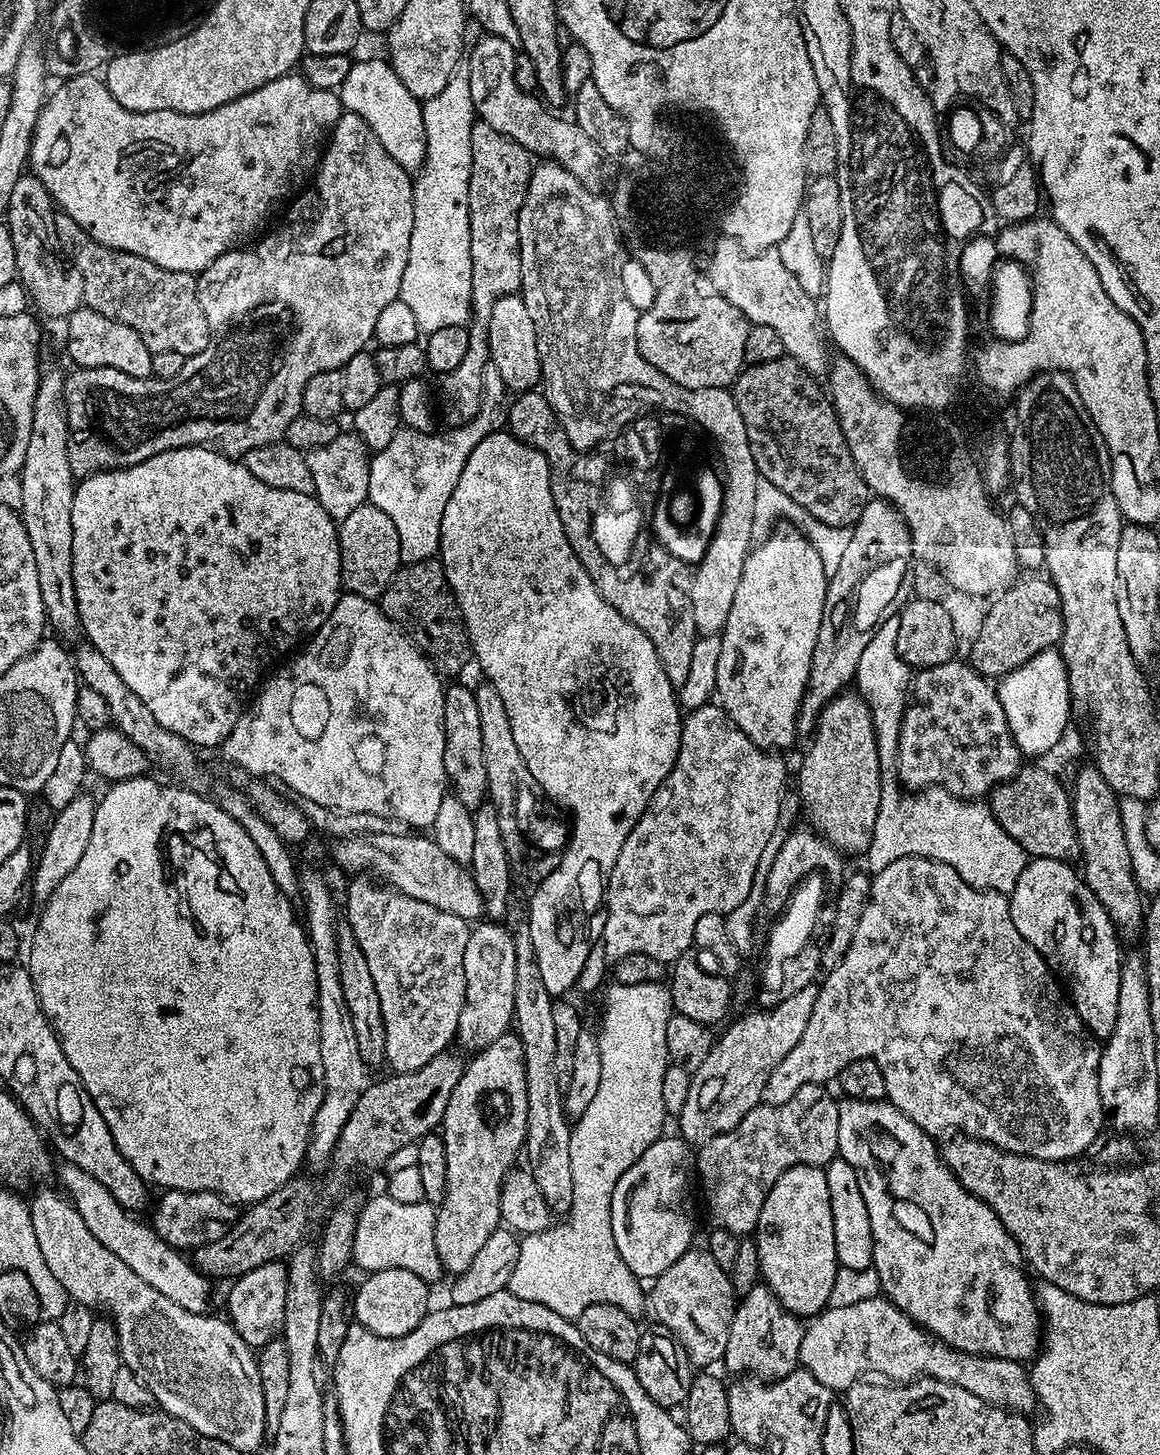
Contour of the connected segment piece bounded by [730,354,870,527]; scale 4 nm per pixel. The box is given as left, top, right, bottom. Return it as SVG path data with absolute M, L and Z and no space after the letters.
M785 354L774 360L748 364L736 377L736 383L730 391L738 406L738 414L742 414L746 438L750 442L750 454L754 454L756 471L761 477L774 482L778 490L789 495L818 521L832 526L851 526L867 506L870 491L850 454L850 446L846 446L846 438L831 399L825 393L823 396L816 384L819 383L809 376L798 361Z

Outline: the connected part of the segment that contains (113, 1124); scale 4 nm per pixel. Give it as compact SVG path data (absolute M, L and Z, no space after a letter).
M151 775L135 776L132 780L117 780L111 785L112 788L104 797L99 797L96 813L94 814L94 830L90 830L90 842L86 851L82 854L78 866L58 882L58 890L49 900L43 901L40 912L40 921L36 924L36 933L32 936L32 949L28 952L26 967L30 978L34 982L34 990L40 999L40 1009L44 1011L44 1017L50 1022L50 1026L60 1039L62 1054L66 1054L66 1062L74 1066L74 1074L82 1082L82 1086L92 1096L94 1106L98 1106L98 1114L106 1122L118 1150L122 1150L122 1158L134 1166L134 1170L144 1180L145 1184L155 1186L160 1190L182 1190L183 1192L216 1192L219 1196L235 1202L240 1206L257 1204L262 1198L274 1194L283 1184L297 1175L296 1172L305 1163L308 1154L308 1138L312 1134L314 1114L318 1114L318 1106L322 1104L324 1097L324 1071L322 1070L322 1050L318 1050L318 1010L316 1009L316 971L314 970L314 954L308 941L305 925L298 919L298 912L292 909L293 901L279 892L274 884L270 871L267 870L266 861L254 846L253 839L246 830L238 824L230 814L226 814L217 804L215 799L207 795L192 792L191 789L177 786L175 783L159 784L151 780Z

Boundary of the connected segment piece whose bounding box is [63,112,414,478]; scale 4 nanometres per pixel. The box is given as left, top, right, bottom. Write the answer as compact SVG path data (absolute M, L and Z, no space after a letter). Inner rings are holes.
M344 112L330 130L320 163L310 183L287 205L289 208L284 216L285 224L274 229L265 240L258 241L253 248L240 246L235 250L223 252L196 276L198 306L202 306L202 314L206 314L208 329L212 332L206 350L187 357L182 370L175 374L174 378L165 380L134 378L113 368L73 367L72 373L69 371L65 375L63 403L65 422L68 424L69 464L74 476L83 478L93 476L95 472L129 468L138 462L146 462L146 458L154 458L154 454L162 454L175 448L218 445L219 451L224 455L243 458L247 452L258 446L283 441L286 426L290 426L290 422L294 422L294 418L301 415L302 390L306 390L306 382L310 382L310 378L314 378L314 374L319 372L334 372L343 368L346 362L350 362L350 358L354 358L354 354L365 351L369 347L367 344L373 343L374 325L378 323L378 314L382 314L384 307L390 306L390 302L399 297L402 274L410 258L410 238L414 234L413 183L410 173L398 162L394 162L394 158L390 158L386 150L382 150L382 142L374 138L374 130L370 130L370 126L366 126L366 122L358 118L358 114Z

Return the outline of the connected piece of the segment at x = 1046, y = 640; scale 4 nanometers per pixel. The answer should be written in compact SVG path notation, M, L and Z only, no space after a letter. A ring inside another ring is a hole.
M1043 575L1028 577L1029 580L1021 578L1016 586L996 596L997 601L986 616L985 625L975 633L970 663L985 678L999 678L1013 672L1040 652L1059 645L1064 629L1062 598L1052 581Z

